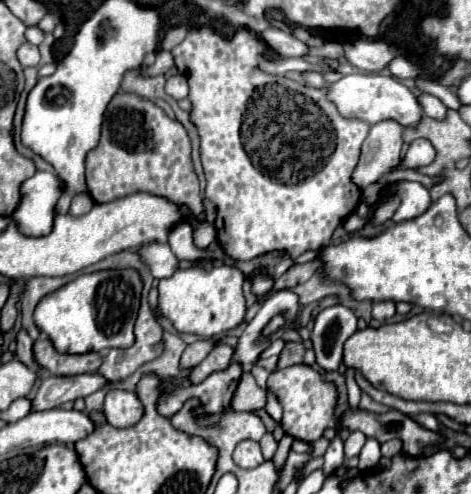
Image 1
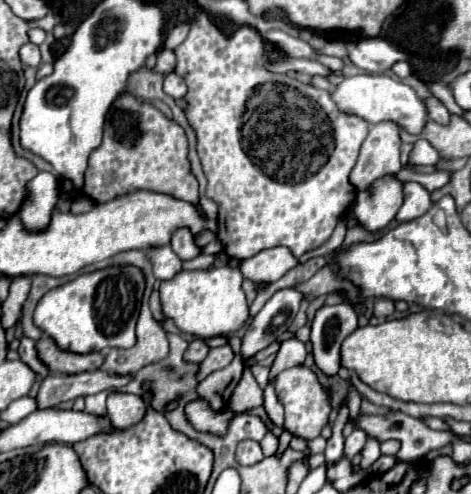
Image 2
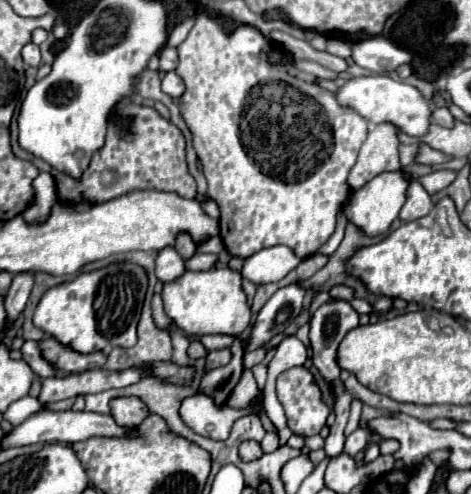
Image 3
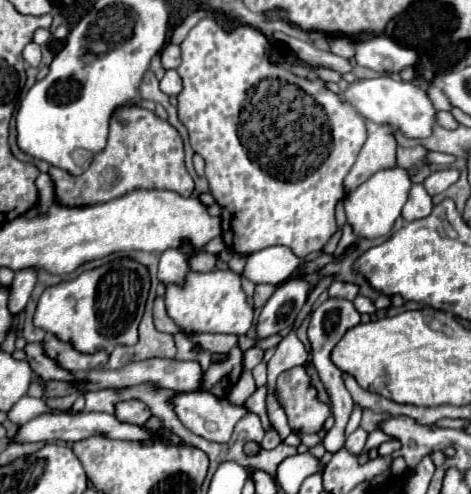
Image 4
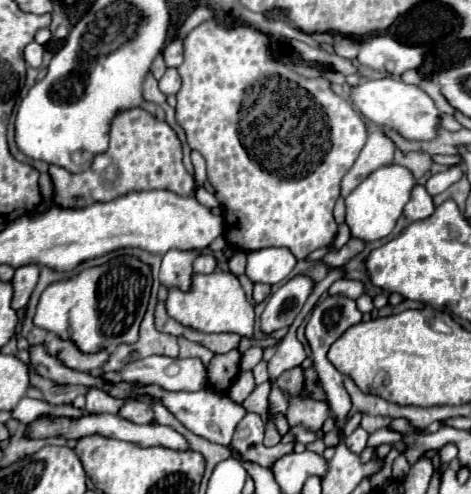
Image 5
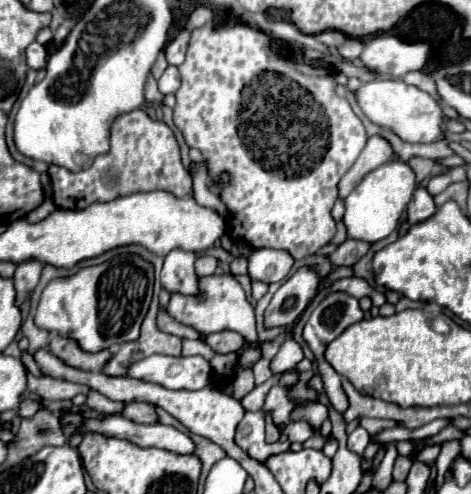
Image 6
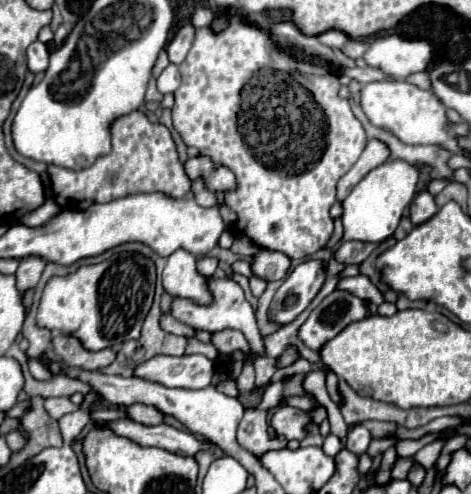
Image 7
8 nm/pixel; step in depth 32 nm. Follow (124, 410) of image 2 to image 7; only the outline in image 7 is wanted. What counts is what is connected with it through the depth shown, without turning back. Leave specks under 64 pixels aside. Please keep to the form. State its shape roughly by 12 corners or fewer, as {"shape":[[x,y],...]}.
{"shape":[[148,404],[126,408],[130,420],[154,426],[162,414]]}

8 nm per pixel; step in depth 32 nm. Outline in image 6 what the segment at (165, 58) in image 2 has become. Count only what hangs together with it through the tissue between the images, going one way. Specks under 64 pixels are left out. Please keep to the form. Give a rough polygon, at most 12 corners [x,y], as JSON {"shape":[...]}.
{"shape":[[182,30],[168,46],[170,66],[184,62],[190,32]]}

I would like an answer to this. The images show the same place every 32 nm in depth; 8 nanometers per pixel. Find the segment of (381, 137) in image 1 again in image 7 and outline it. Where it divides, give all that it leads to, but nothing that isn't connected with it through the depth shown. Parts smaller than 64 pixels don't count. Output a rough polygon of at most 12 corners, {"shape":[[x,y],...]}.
{"shape":[[368,140],[358,162],[340,178],[338,200],[376,166],[390,160],[382,140]]}

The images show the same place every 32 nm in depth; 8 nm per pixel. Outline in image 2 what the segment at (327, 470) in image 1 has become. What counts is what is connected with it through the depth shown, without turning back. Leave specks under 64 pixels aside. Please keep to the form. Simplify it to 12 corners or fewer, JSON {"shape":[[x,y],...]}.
{"shape":[[348,406],[340,408],[326,446],[326,466],[344,458],[342,428],[348,420]]}

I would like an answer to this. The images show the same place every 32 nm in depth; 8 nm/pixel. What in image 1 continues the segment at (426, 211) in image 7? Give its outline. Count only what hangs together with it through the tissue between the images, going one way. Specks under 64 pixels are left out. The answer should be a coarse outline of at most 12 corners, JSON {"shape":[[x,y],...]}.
{"shape":[[402,182],[392,222],[424,214],[432,200],[420,182]]}

